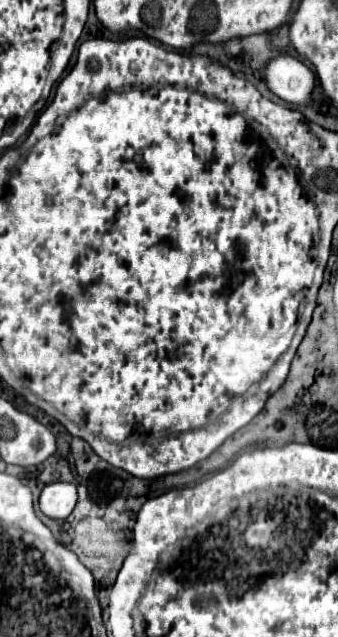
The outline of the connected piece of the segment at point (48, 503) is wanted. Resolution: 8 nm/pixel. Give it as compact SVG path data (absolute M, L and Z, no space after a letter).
M51 482L39 496L39 508L49 518L67 518L77 502L77 490L71 482Z

